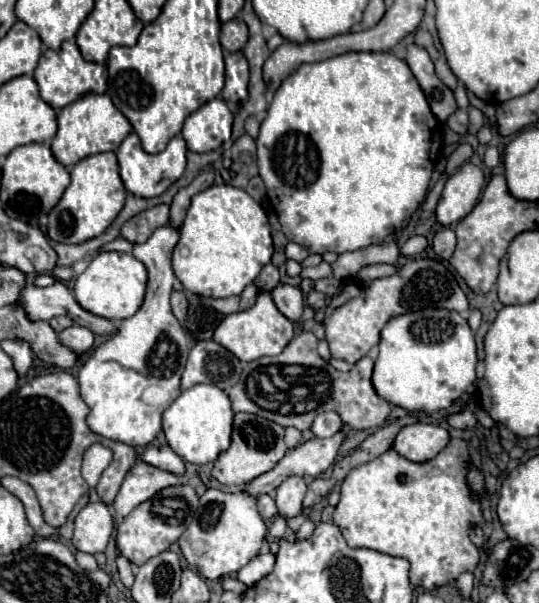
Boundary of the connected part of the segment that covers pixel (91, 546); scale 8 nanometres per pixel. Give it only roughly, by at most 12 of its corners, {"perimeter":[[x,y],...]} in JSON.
{"perimeter":[[104,502],[86,504],[74,520],[72,544],[104,552],[114,520]]}

